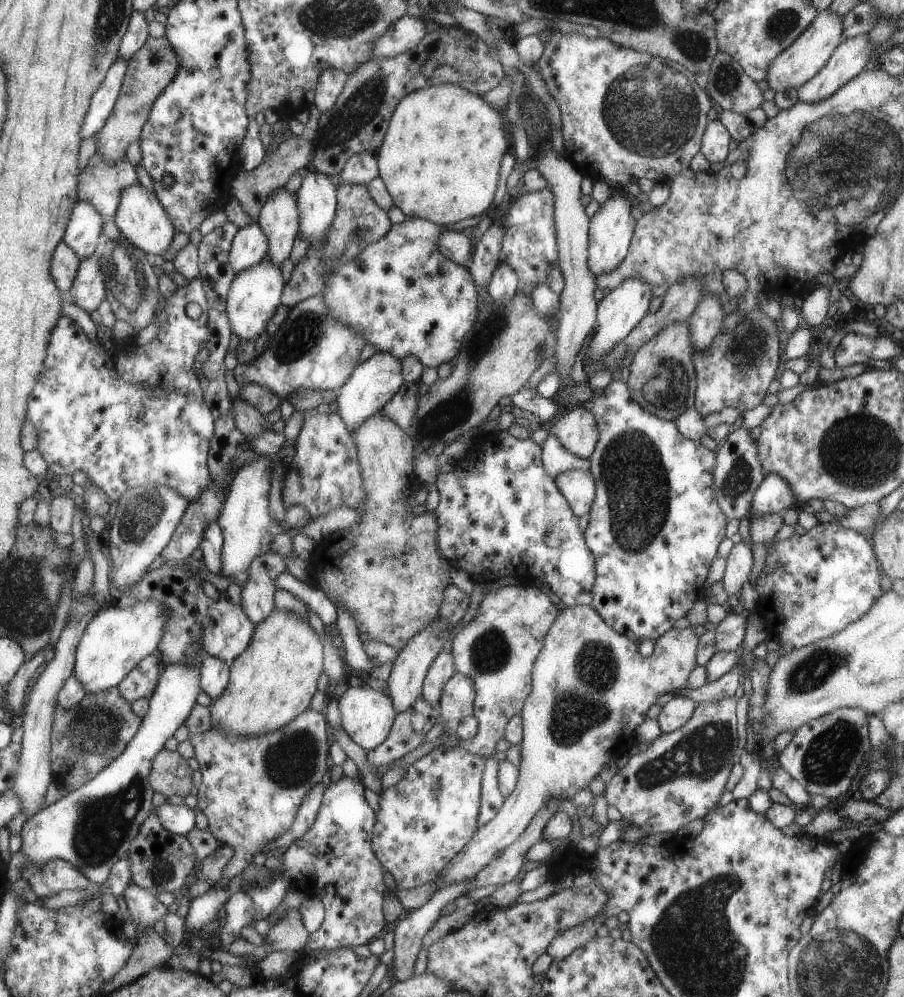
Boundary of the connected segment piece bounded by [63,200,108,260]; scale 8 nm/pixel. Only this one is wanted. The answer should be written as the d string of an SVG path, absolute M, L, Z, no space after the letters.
M79 200L63 241L76 250L83 260L97 250L107 220L108 218L104 217L92 202Z

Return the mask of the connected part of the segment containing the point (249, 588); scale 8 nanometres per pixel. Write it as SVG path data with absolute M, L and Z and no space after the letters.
M271 550L259 553L249 561L245 570L246 579L240 586L240 607L255 625L274 609L272 598L276 589L275 578L285 570L286 560Z

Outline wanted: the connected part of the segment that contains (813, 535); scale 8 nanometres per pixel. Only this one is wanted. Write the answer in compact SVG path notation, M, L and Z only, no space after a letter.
M817 522L803 535L794 534L767 548L767 557L761 572L756 577L756 589L759 593L754 610L765 624L769 636L777 637L777 652L786 654L822 638L827 638L846 628L862 617L878 601L881 594L881 574L877 558L871 550L871 544L861 536L835 523Z

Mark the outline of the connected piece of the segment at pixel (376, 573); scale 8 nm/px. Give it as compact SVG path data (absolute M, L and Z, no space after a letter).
M381 411L367 417L351 432L357 446L358 463L366 488L366 501L359 509L358 522L330 533L314 545L309 559L312 588L322 590L333 604L343 605L353 617L358 637L363 641L379 641L399 650L415 633L425 629L437 617L443 602L443 594L451 584L447 572L441 568L441 552L437 546L437 518L432 512L413 516L411 509L404 507L406 498L400 496L407 486L414 490L419 483L413 470L413 439Z

